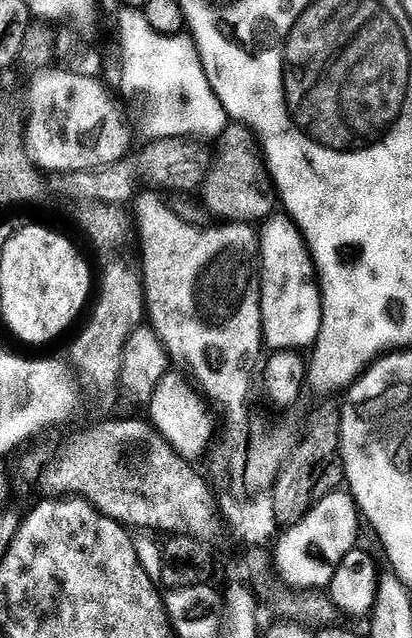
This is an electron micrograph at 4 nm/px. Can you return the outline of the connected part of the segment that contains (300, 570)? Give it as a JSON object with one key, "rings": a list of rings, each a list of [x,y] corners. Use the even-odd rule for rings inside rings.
{"rings":[[[339,488],[324,496],[300,524],[285,527],[277,535],[275,550],[272,550],[277,577],[301,591],[329,587],[340,560],[359,545],[358,522],[360,511],[353,494]]]}

